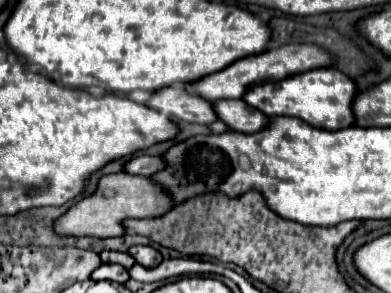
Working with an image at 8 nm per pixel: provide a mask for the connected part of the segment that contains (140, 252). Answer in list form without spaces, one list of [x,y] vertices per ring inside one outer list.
[[[132,246],[128,252],[134,256],[134,260],[136,260],[138,264],[142,264],[142,266],[146,266],[146,268],[154,268],[156,264],[162,262],[160,252],[154,250],[152,246]]]

